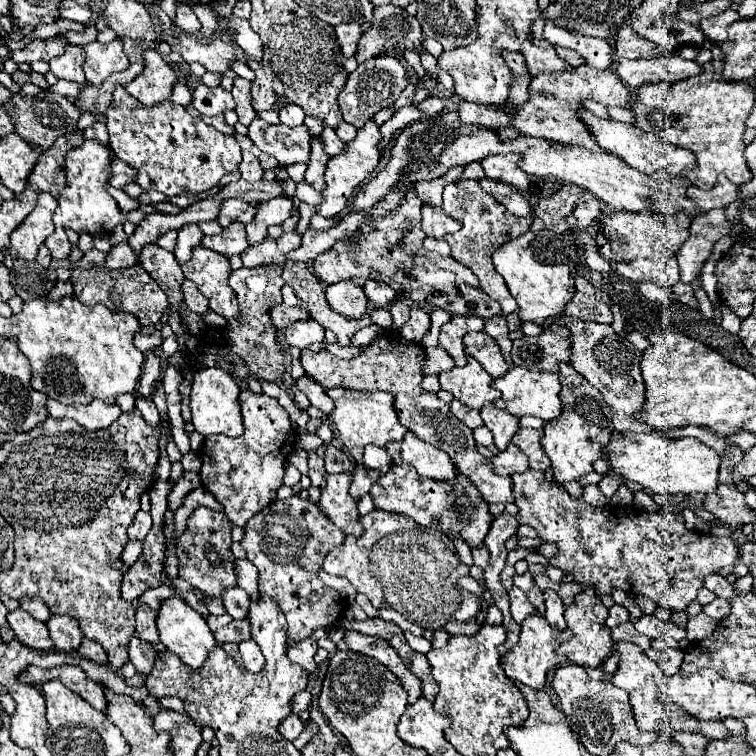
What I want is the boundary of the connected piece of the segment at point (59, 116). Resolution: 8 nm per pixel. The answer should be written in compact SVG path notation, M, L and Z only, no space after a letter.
M42 91L40 95L36 97L22 97L22 95L14 95L8 103L6 103L6 109L10 111L14 105L14 111L12 111L12 119L16 123L16 133L26 139L34 149L40 149L40 151L46 151L54 145L54 141L60 137L60 135L70 135L74 131L78 131L78 119L80 119L80 111L62 95L56 95L52 91Z

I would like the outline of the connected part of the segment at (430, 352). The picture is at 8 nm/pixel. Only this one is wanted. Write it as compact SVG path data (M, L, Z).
M442 347L426 349L426 361L424 361L424 375L438 375L442 371L450 371L454 367L454 359L442 351Z

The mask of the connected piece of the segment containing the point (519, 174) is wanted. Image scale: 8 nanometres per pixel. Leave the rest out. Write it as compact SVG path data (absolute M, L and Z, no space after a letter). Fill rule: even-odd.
M506 153L506 155L490 155L482 159L482 167L488 179L506 183L510 187L516 187L520 193L531 196L531 182L528 175L518 167L520 155Z

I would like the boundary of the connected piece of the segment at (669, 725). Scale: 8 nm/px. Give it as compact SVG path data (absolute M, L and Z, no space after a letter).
M618 641L618 653L620 653L618 671L610 677L610 681L630 695L634 719L640 731L664 731L664 733L668 733L670 729L690 731L690 733L700 733L708 739L726 739L730 735L730 731L724 727L722 721L700 721L700 719L694 719L692 715L686 715L686 711L682 711L682 707L678 707L676 703L662 703L658 697L660 683L662 683L662 671L654 661L650 661L644 655L642 649L638 649L636 645L628 641Z

